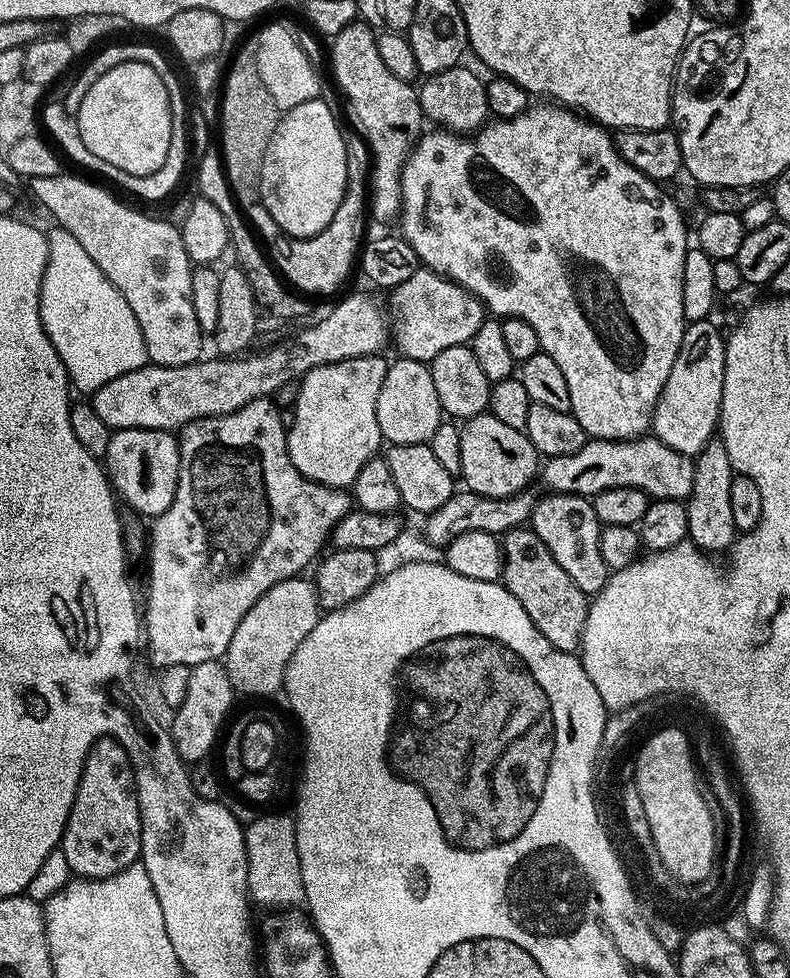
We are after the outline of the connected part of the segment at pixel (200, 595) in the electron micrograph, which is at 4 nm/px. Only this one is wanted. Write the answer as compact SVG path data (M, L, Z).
M271 399L255 400L242 406L236 412L225 416L205 416L203 420L192 420L185 424L179 437L180 473L178 486L174 494L174 502L162 515L151 521L150 539L146 544L146 561L148 560L148 609L142 612L142 628L146 633L146 648L152 651L152 660L157 669L163 670L179 664L194 665L211 660L220 660L227 653L230 638L234 638L234 630L238 630L238 622L246 618L250 606L283 580L299 577L308 563L321 555L320 547L329 543L336 523L350 511L350 496L339 488L327 488L318 482L308 480L296 469L292 459L288 457L288 434L280 417L281 409L272 405Z

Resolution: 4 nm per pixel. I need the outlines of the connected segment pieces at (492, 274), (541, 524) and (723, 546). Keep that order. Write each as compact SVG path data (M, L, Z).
M540 103L544 104L537 108L529 106L516 117L496 118L485 123L471 138L447 130L425 131L417 140L402 170L398 232L406 242L410 242L410 246L414 246L414 254L418 254L423 267L441 272L455 284L462 285L467 292L474 293L489 313L500 318L522 318L522 322L530 322L530 326L534 326L541 349L554 358L554 362L558 362L558 370L562 370L566 378L566 386L570 390L571 414L578 418L588 437L598 440L634 440L645 435L652 427L654 406L666 386L666 378L674 366L674 358L678 358L684 337L686 321L682 310L682 266L690 247L690 228L684 225L684 216L679 206L660 189L663 187L634 170L634 166L630 166L630 162L620 156L609 129L559 103Z
M548 494L537 499L530 527L546 542L546 550L554 554L554 562L570 574L570 582L586 594L595 594L606 586L610 569L602 562L602 550L598 550L601 522L592 508L592 500L582 496L558 496Z
M713 438L694 457L694 486L690 490L686 507L688 510L688 540L696 543L704 552L727 553L738 539L730 506L730 482L733 453L723 440Z

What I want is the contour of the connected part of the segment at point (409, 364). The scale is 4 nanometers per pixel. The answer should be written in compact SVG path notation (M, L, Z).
M393 359L388 365L382 390L378 390L378 426L381 437L389 445L427 444L440 423L442 409L431 367L423 360Z

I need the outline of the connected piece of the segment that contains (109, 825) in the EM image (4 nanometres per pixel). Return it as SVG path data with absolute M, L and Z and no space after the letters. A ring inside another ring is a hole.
M110 736L95 740L84 760L84 768L80 771L76 797L64 827L64 834L60 837L59 851L66 854L66 862L70 862L73 877L82 880L101 880L126 870L126 866L137 863L141 859L143 834L144 826L140 819L140 793L136 790L136 773L132 770L128 749L123 748Z

